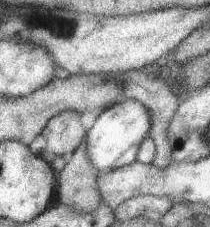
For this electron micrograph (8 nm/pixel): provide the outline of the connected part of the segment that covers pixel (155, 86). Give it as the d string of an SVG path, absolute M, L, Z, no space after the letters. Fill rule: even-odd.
M129 70L115 73L115 75L116 83L119 82L122 87L123 98L136 99L147 108L151 118L148 137L151 137L156 148L156 154L151 164L161 169L166 168L166 165L172 162L172 149L168 142L167 130L178 106L178 89L176 85L171 80L166 80L161 76L151 76L143 73L141 70Z

